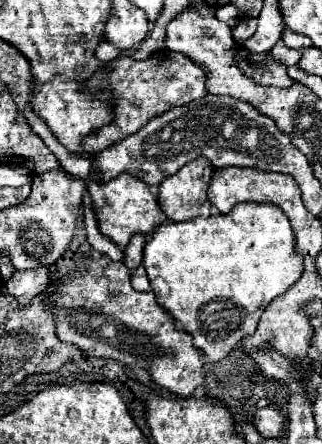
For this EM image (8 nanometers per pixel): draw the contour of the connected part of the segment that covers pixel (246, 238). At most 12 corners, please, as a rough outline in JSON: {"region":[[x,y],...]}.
{"region":[[273,203],[161,225],[157,303],[217,363],[303,271]]}

